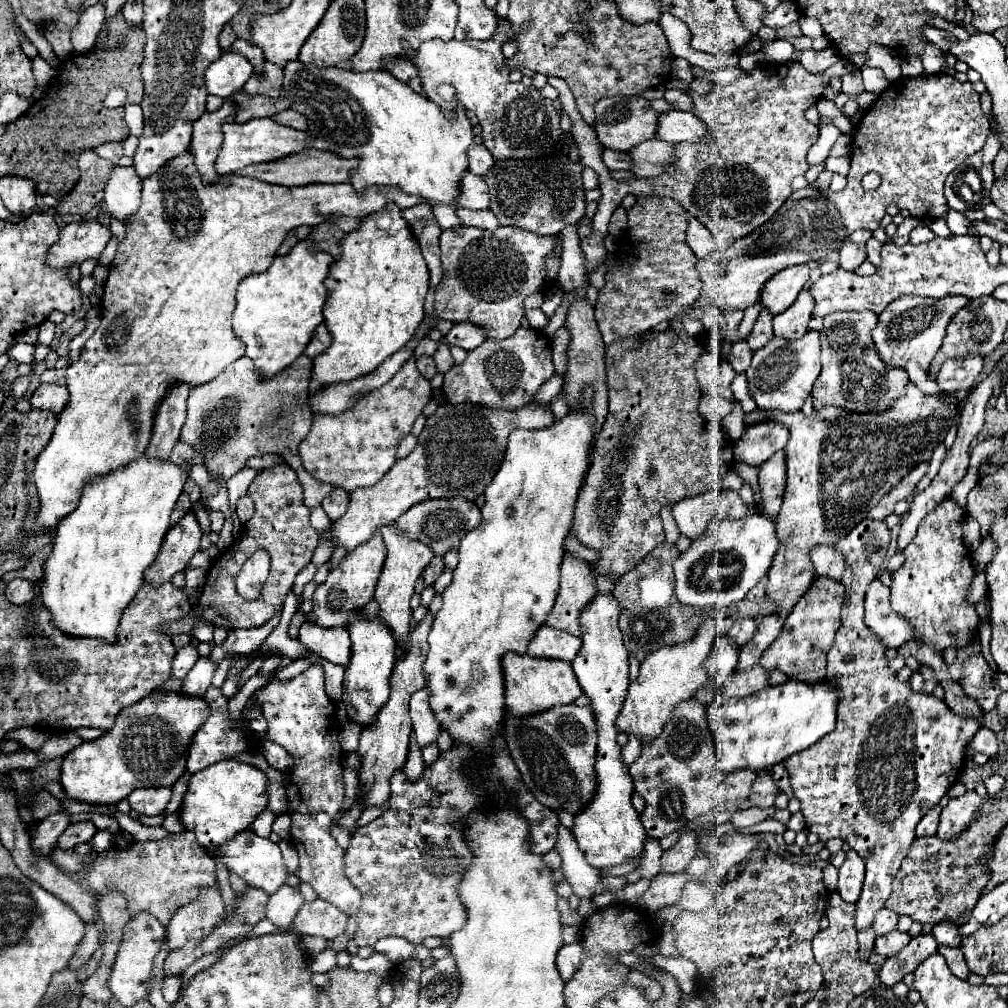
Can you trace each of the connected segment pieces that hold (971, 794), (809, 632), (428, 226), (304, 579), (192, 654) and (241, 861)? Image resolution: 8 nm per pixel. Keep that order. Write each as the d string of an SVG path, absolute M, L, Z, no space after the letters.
M968 790L960 798L952 798L950 804L942 810L938 836L944 840L958 838L964 832L964 828L970 822L974 822L974 818L980 814L982 804L984 804L984 798L978 796L974 790Z
M816 578L806 594L798 600L790 616L786 618L786 626L778 640L764 650L760 666L764 670L780 670L788 678L802 680L806 684L818 684L826 678L826 654L832 648L834 634L840 624L840 606L844 600L844 586L832 578Z
M416 204L412 208L402 210L402 218L408 222L412 236L420 244L420 250L430 270L432 286L438 286L438 282L442 280L442 264L440 264L440 248L438 248L438 238L442 230L434 222L432 208L428 208L428 204Z
M310 562L308 566L304 566L304 570L296 576L296 582L294 582L294 592L296 592L296 596L300 598L302 596L302 588L314 578L314 574L316 574L316 566Z
M188 644L188 646L180 648L180 650L176 652L176 656L174 656L174 664L172 664L174 670L172 670L172 676L182 680L182 678L188 674L188 670L192 670L192 666L196 664L196 658L198 658L196 646Z
M244 830L244 832L236 834L236 838L230 838L228 842L224 842L220 846L214 846L214 848L206 848L206 850L208 850L208 854L212 854L216 858L222 858L230 872L238 874L250 886L262 888L268 894L274 894L286 882L288 868L284 864L284 858L280 854L278 844L274 844L270 838L256 836L252 830Z

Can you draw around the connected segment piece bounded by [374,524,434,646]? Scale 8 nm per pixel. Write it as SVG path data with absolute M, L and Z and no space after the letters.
M392 524L382 526L380 532L382 532L384 542L386 542L388 558L384 562L384 570L380 574L380 580L378 580L378 586L376 586L376 592L374 592L374 600L380 606L380 612L378 612L380 620L392 630L394 640L400 646L404 646L404 644L408 644L408 634L410 634L410 614L412 614L410 598L414 594L414 584L420 578L420 574L424 572L424 568L430 564L434 554L422 542L414 542L414 540L408 540L406 536L402 536L402 534L396 534Z

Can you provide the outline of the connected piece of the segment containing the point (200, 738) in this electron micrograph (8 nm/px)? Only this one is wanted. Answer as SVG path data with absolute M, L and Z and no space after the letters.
M210 686L208 688L208 694L204 694L204 700L208 702L208 708L210 708L210 716L208 720L196 730L194 738L192 738L192 744L190 744L190 752L188 752L188 772L194 774L198 770L204 770L208 768L210 764L216 764L224 758L228 758L230 754L238 754L238 752L244 752L246 748L252 746L252 740L256 740L254 732L250 732L248 728L248 720L246 720L246 714L248 714L248 706L242 714L242 718L238 720L232 720L230 714L228 714L228 698L220 692L220 688L214 688Z

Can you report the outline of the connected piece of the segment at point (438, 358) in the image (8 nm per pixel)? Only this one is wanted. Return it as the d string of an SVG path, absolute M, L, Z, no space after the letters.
M440 340L440 346L434 354L434 362L436 362L436 368L440 374L448 372L452 366L454 366L454 360L452 360L452 354L450 354L450 348L444 346L444 340Z

